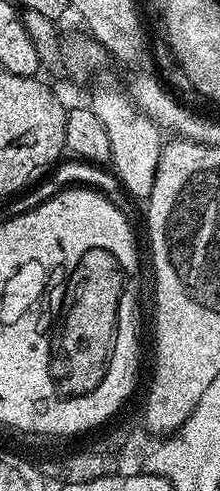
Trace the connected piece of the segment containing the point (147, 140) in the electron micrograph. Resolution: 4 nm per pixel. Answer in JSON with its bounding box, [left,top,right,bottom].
[89,83,160,201]

